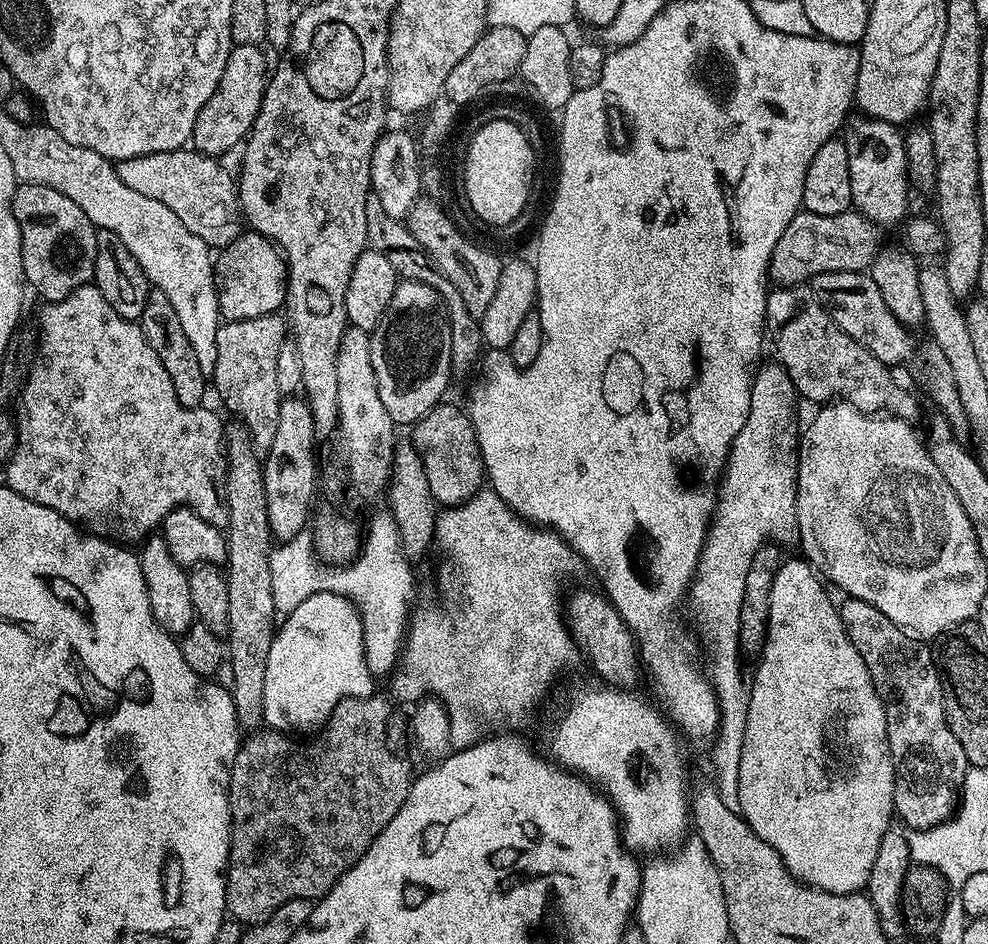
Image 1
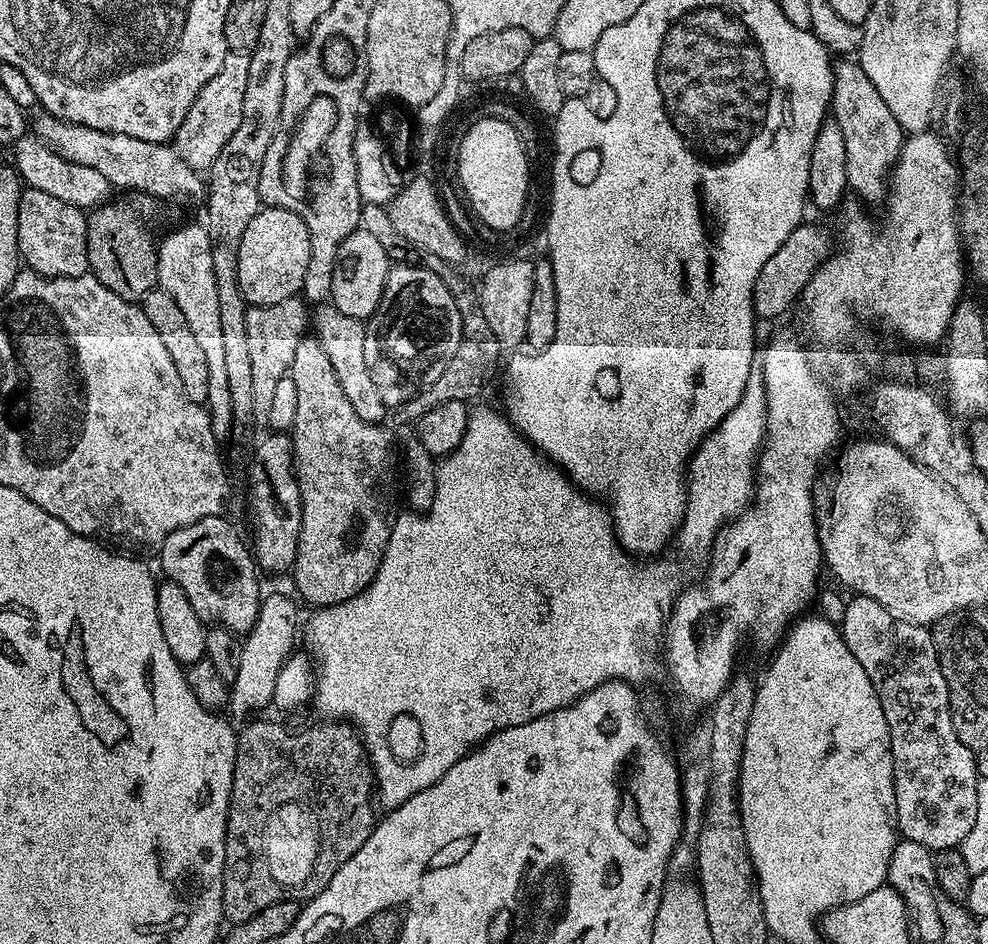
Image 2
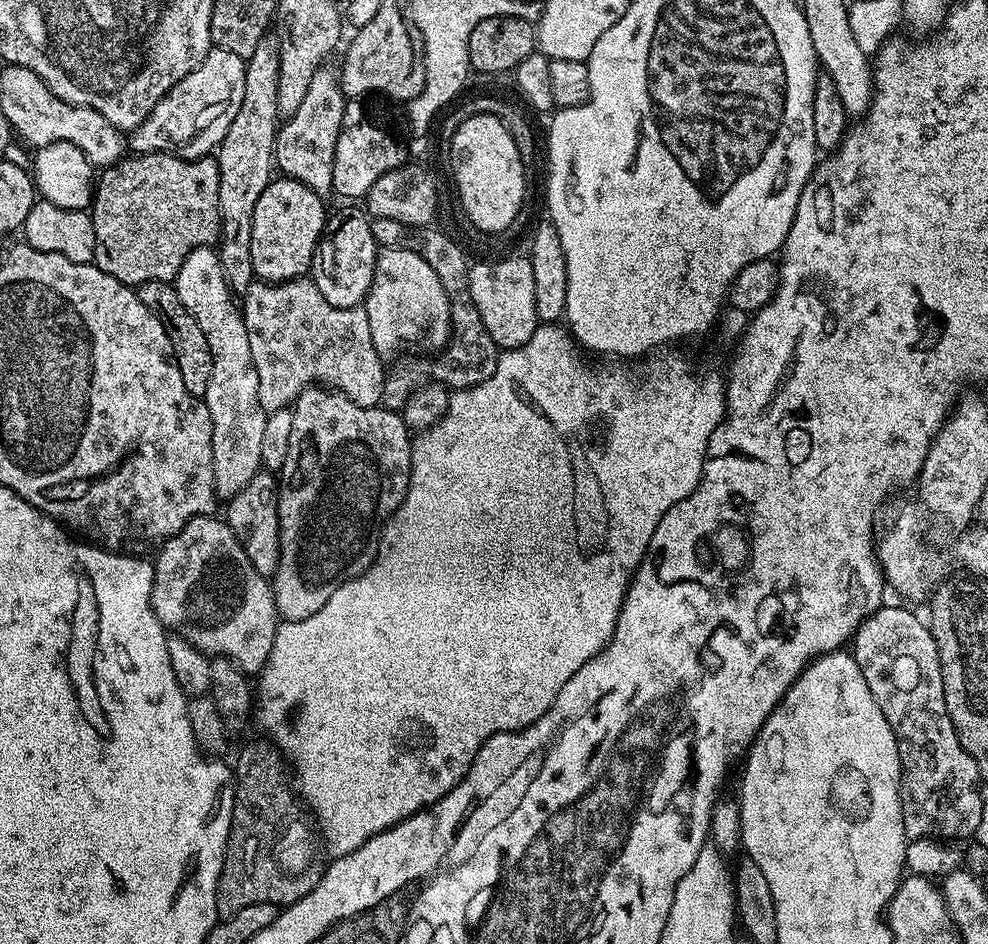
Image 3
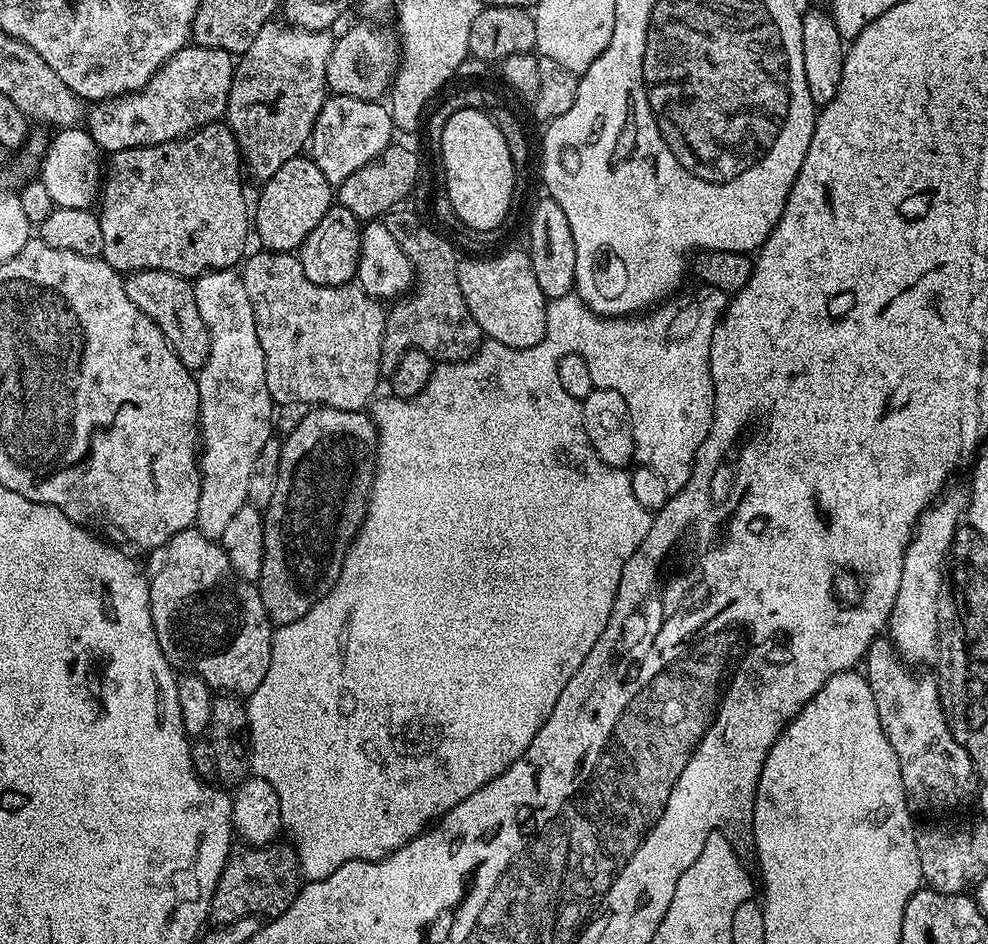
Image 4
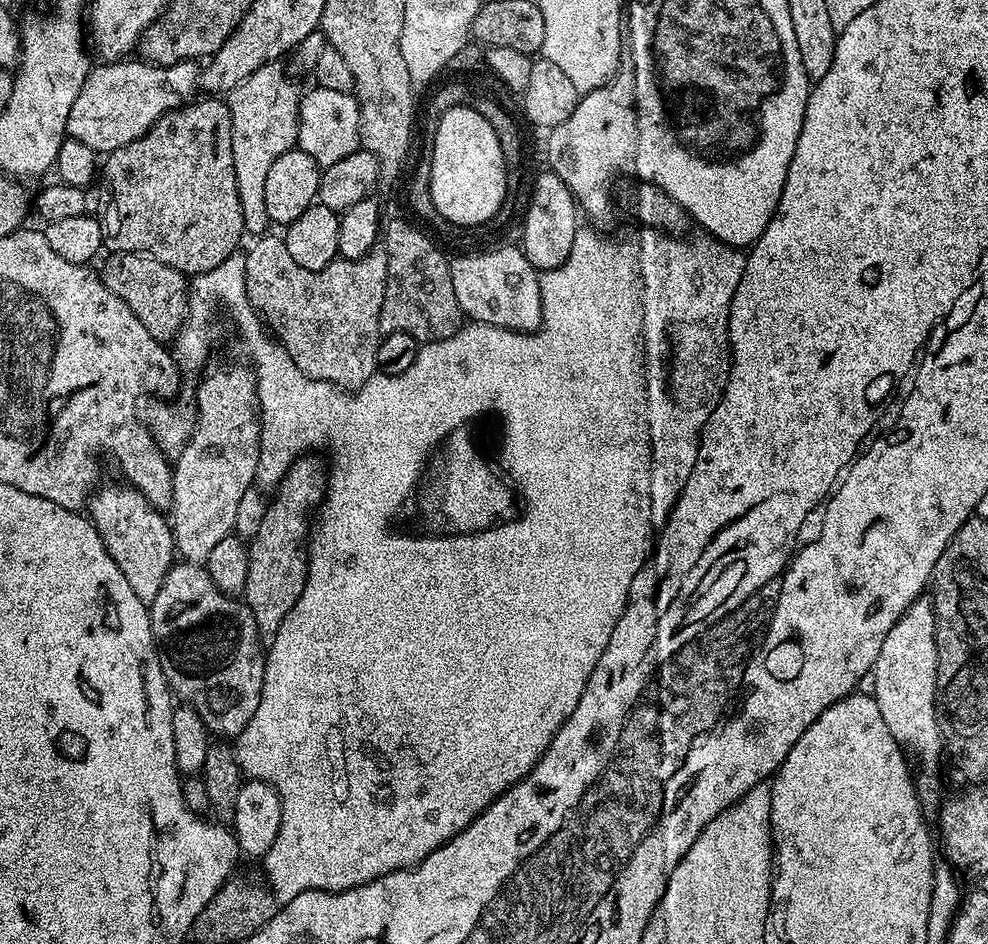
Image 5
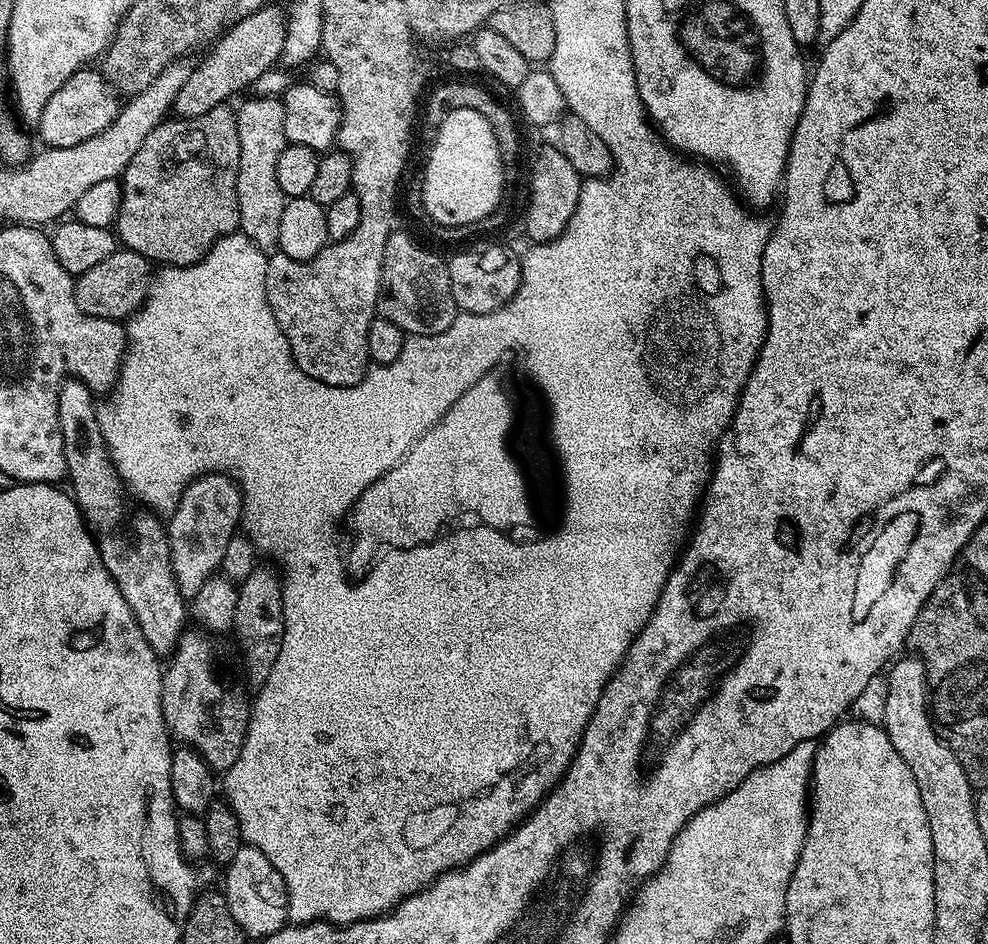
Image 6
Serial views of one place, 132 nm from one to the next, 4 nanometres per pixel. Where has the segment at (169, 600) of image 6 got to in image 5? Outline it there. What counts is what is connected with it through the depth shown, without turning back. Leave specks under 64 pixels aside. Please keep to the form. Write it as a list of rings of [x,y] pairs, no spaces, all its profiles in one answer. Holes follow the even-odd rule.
[[[108,484],[104,487],[101,485],[89,497],[86,512],[92,524],[98,530],[107,553],[117,563],[118,570],[125,575],[126,582],[133,587],[134,594],[137,594],[138,598],[142,599],[144,603],[151,604],[164,588],[164,583],[168,579],[168,572],[176,560],[171,523],[136,488],[129,484],[120,484]]]

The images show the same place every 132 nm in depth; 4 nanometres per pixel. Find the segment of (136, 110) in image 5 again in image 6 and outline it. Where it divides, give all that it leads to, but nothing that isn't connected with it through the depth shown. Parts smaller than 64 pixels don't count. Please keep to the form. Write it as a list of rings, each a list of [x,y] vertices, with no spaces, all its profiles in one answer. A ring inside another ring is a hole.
[[[85,66],[79,68],[46,102],[46,110],[42,110],[38,121],[40,136],[49,148],[65,148],[66,146],[78,146],[78,142],[86,142],[86,138],[94,138],[98,130],[106,130],[110,122],[120,112],[122,107],[117,93],[111,84],[104,78],[103,71],[95,67]]]

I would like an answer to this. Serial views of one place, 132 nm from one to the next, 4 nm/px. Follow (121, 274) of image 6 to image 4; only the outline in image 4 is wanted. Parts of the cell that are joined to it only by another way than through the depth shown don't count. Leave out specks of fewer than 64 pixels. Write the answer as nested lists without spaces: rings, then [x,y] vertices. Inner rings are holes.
[[[142,270],[124,276],[124,289],[130,302],[134,302],[138,310],[142,310],[160,327],[177,358],[193,374],[199,373],[210,352],[210,340],[206,322],[202,322],[202,314],[198,314],[195,287],[185,277],[175,276],[166,270]]]

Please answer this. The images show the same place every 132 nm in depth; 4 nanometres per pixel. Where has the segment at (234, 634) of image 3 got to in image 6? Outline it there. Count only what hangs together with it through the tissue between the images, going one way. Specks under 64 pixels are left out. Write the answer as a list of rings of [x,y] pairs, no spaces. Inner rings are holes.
[[[188,630],[183,633],[176,648],[171,652],[171,659],[167,661],[166,667],[163,669],[164,685],[160,691],[162,714],[169,733],[177,741],[180,739],[181,745],[193,748],[208,763],[208,767],[212,769],[213,773],[223,774],[230,770],[230,766],[234,766],[234,762],[238,762],[238,754],[242,754],[242,742],[246,738],[248,729],[250,696],[244,693],[245,685],[242,683],[241,677],[237,673],[236,677],[220,661],[220,656],[216,653],[216,644],[212,641],[215,639],[203,631],[195,631]]]

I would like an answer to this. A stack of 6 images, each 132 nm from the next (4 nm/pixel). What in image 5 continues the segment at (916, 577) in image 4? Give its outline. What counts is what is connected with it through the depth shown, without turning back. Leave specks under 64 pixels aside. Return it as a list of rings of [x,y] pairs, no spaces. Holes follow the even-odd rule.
[[[921,598],[892,625],[890,634],[886,634],[882,642],[882,650],[876,652],[876,665],[871,669],[875,675],[873,696],[878,702],[878,710],[882,710],[882,719],[890,734],[894,734],[900,747],[914,761],[916,797],[928,814],[939,813],[946,792],[944,780],[940,777],[940,759],[945,759],[946,749],[936,717],[937,666],[934,610],[927,599]]]

